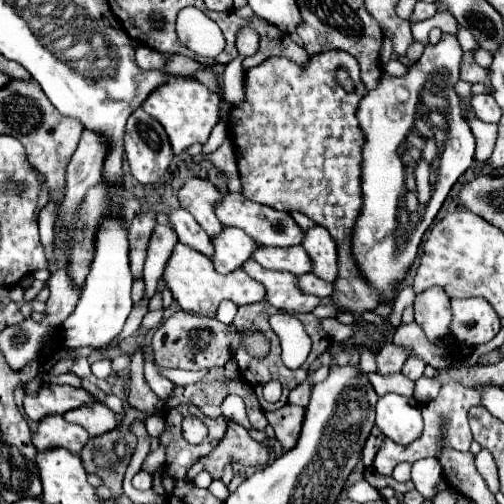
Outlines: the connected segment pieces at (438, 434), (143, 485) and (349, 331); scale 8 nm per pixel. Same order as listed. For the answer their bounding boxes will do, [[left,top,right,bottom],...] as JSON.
[[373,383,481,475],[132,470,153,491],[319,317,355,341]]

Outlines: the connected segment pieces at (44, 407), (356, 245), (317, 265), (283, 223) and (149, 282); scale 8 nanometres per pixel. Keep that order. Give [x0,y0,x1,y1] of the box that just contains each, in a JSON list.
[[23,383,93,421],[351,33,475,305],[301,225,337,281],[215,193,303,247],[143,225,177,299]]

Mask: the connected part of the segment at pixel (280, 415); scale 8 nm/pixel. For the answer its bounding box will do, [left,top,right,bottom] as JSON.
[263,404,305,449]

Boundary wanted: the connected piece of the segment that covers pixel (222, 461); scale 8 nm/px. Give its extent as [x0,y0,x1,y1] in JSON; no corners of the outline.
[203,421,269,479]

